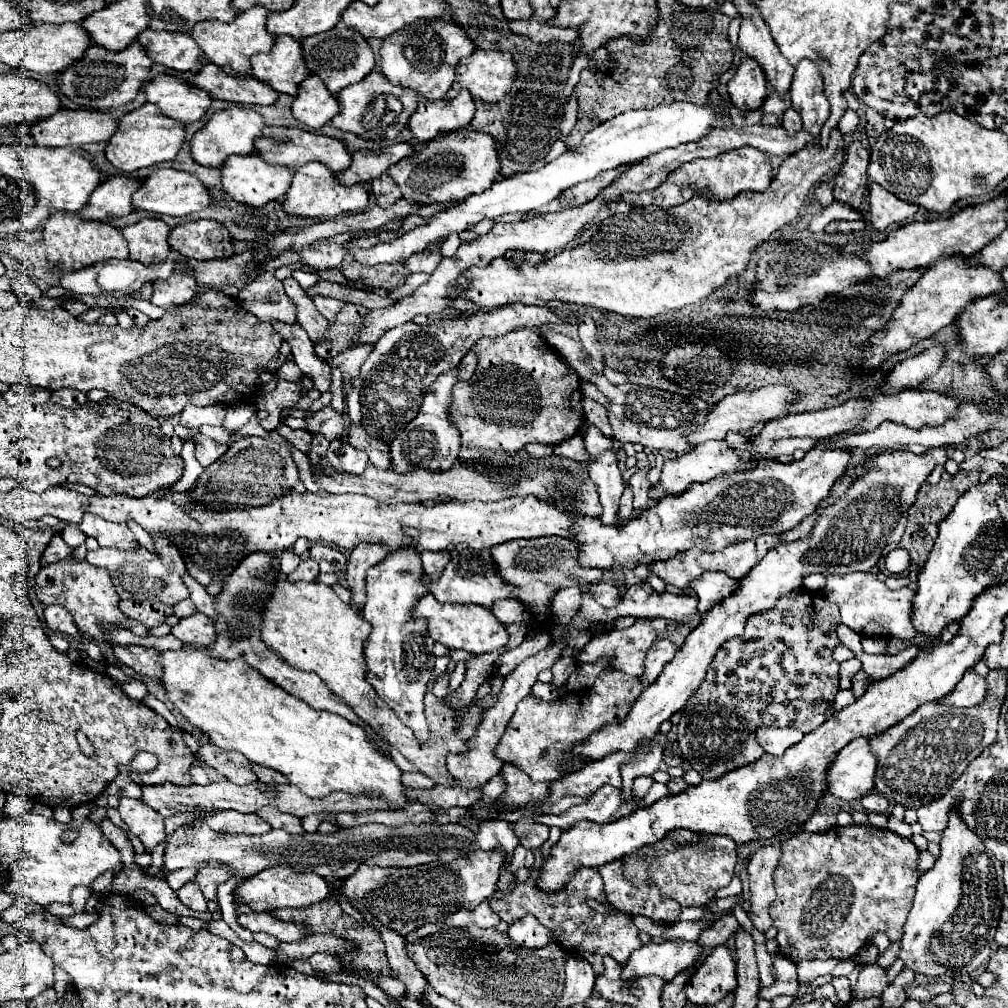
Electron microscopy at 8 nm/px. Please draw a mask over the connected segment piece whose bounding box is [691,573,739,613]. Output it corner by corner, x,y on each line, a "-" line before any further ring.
707,573
695,579
691,583
691,591
699,597
699,613
705,613
707,609
723,601
723,597
727,597
727,593
735,589
735,585
739,585
739,579
731,579
727,577
727,573

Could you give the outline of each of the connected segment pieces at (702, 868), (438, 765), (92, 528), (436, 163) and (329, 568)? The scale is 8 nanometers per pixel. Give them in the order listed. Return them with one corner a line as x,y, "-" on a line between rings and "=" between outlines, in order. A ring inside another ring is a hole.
701,835
703,839
697,845
683,845
681,849
673,853
663,853
655,857
649,865
649,861
637,861
635,857
629,857
625,861
625,877
641,887
643,881
655,883
663,895
669,895
681,903
681,907
695,907
705,905
713,899
715,891
729,885
733,879
733,869
737,863
737,845
731,837
725,835
-
713,843
713,849
707,845
=
279,577
275,589
267,605
263,605
263,629
261,639
267,647
279,653
291,667
301,671
317,673
325,685
339,697
347,701
347,705
367,723
373,731
395,751
399,751
407,761
411,761
421,773
441,785
455,783
445,767
447,753
465,753
465,741
475,735
483,713
487,707
493,705
495,697
487,695
483,699
475,699
469,705
469,715
461,711
453,711
449,703
439,701
433,693
425,695
425,711
429,721
431,737
427,741
417,741
409,727
401,723
401,719
377,697
375,689
367,683
365,673
367,665
363,659
363,643
371,633
371,625
353,611
347,603
343,603
329,585
297,581
289,583
287,579
=
91,513
83,515
83,521
79,523
79,529
87,533
89,537
95,537
101,547
117,547
121,551
137,549
139,543
135,535
129,531
127,525
105,521
103,517
95,517
=
481,131
445,133
435,141
425,143
419,153
399,161
387,175
403,191
403,199
417,205
431,203
457,203
471,193
483,193
499,177
499,161
495,153
495,139
=
313,545
309,549
311,557
319,563
321,573
344,573
347,567
347,557
337,551
335,547
325,547
325,545

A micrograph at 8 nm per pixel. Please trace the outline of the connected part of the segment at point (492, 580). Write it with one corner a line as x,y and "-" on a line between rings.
465,549
461,555
453,557
447,563
447,567
443,569
443,573
437,581
425,577
423,585
427,585
429,593
433,593
433,597
437,601
443,601
443,603
447,603
447,601
449,603
477,603
483,607
489,607
497,599
509,599
509,595
515,593
515,589
511,585
503,583
503,579
499,577
489,549
481,549
481,551

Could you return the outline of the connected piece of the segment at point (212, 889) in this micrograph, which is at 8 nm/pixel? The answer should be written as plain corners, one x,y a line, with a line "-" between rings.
203,867
197,871
197,875
193,877
193,883
199,885
201,893
205,895
205,899
217,899
217,887
219,883
227,881
231,877
231,871
227,871
225,867

